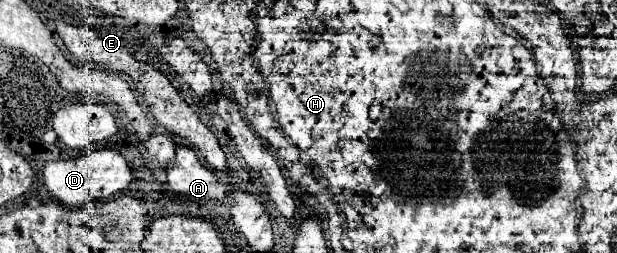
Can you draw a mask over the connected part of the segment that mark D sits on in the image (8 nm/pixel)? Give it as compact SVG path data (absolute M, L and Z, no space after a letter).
M106 148L90 152L78 160L46 162L42 174L44 174L46 190L52 196L52 200L56 200L64 206L70 206L70 208L82 206L84 202L90 202L90 200L110 198L116 192L124 190L132 180L132 172L130 172L126 160L122 158L122 154L118 154L114 150L106 150Z

